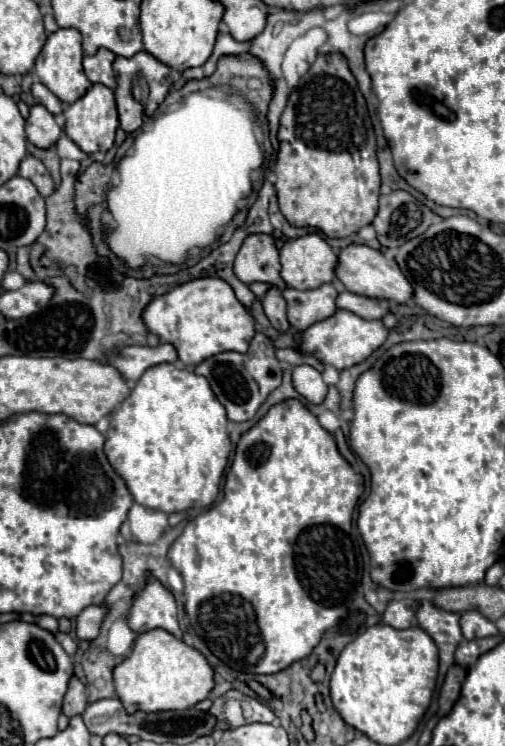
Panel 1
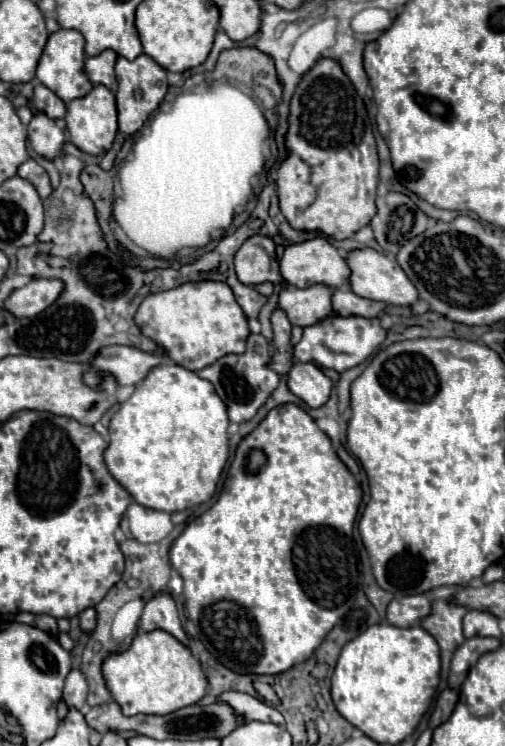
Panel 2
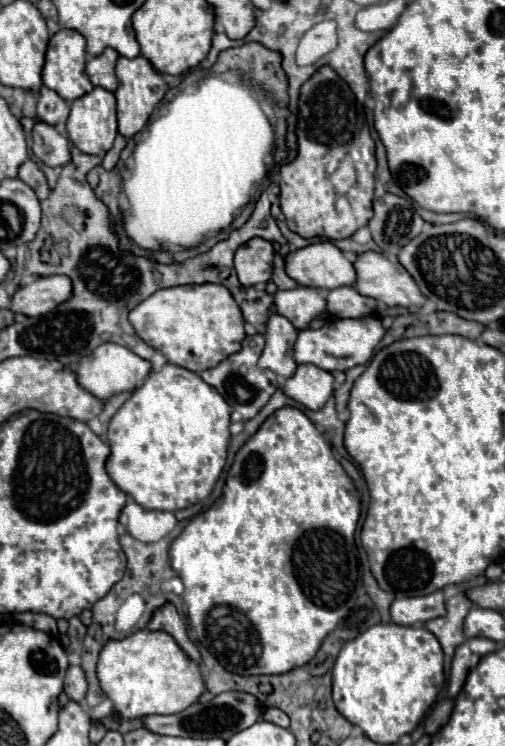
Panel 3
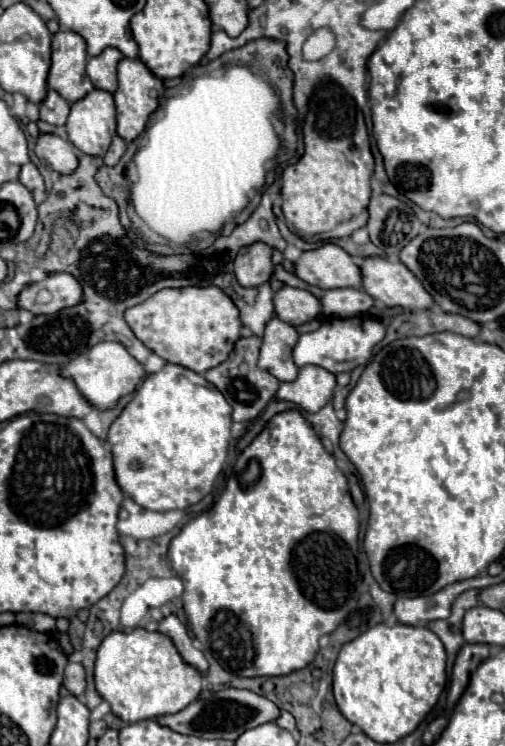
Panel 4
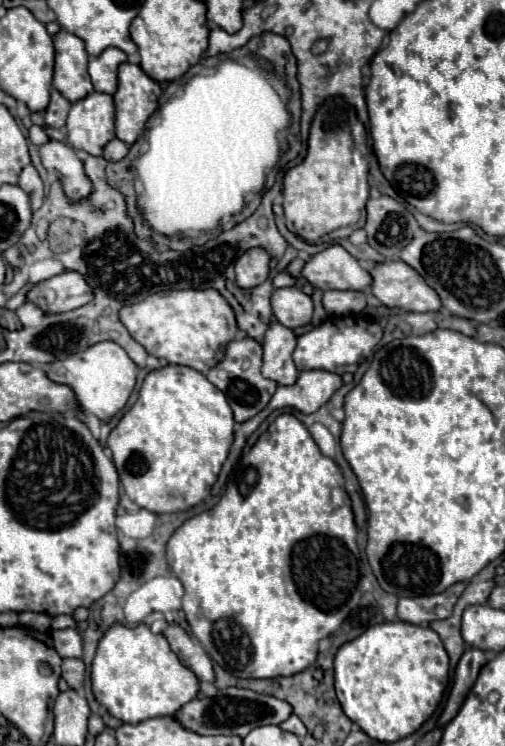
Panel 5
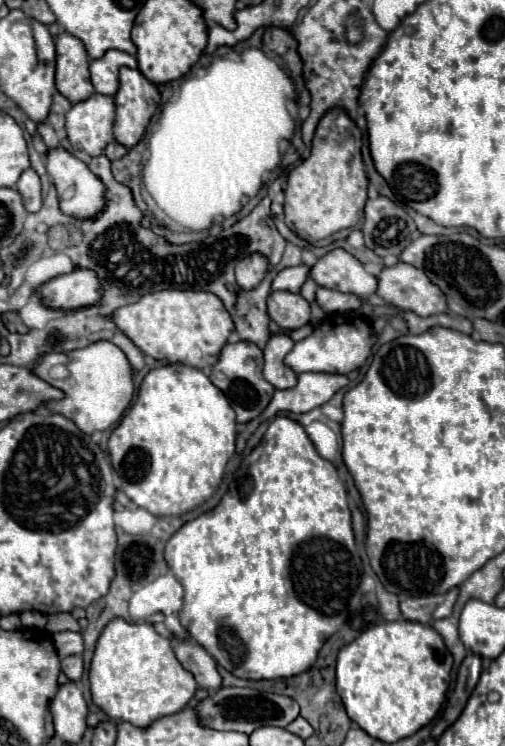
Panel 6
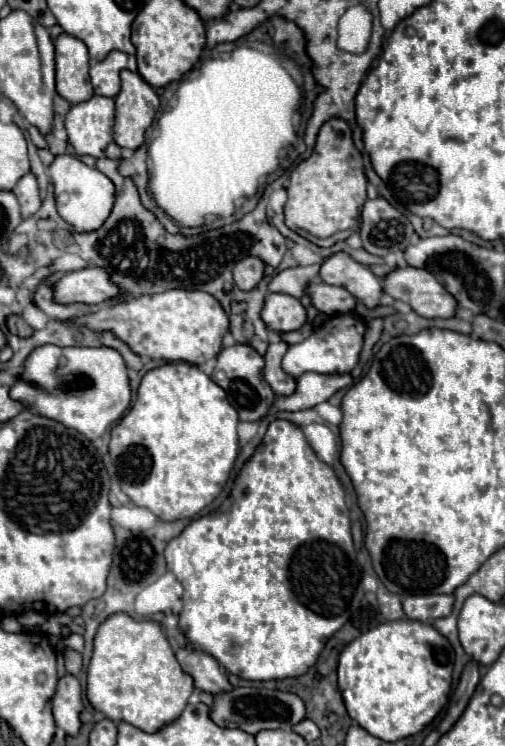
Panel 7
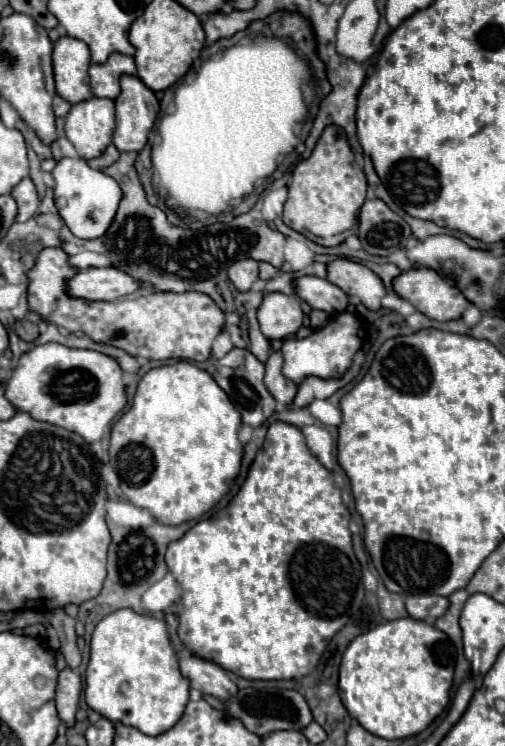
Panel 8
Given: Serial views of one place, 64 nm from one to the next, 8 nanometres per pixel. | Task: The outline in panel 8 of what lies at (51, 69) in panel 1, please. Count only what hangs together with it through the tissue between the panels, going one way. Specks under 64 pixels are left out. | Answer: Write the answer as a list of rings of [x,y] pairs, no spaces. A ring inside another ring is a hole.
[[[70,36],[60,38],[54,44],[52,66],[54,66],[54,82],[58,96],[68,100],[70,104],[78,104],[92,98],[90,78],[88,78],[90,50],[86,42]]]

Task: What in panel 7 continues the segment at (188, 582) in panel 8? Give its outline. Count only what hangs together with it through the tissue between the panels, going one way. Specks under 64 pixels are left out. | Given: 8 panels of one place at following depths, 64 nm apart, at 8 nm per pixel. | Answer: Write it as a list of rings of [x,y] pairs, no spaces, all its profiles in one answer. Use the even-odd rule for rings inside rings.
[[[288,420],[270,422],[262,444],[256,448],[252,458],[244,464],[242,472],[238,474],[230,498],[226,498],[226,502],[216,512],[190,522],[190,526],[186,526],[180,536],[170,540],[166,546],[164,558],[166,558],[168,570],[184,586],[184,596],[182,596],[184,608],[180,612],[182,634],[186,636],[186,640],[190,640],[190,644],[194,648],[200,648],[202,652],[210,654],[230,674],[236,674],[244,680],[282,680],[282,678],[298,678],[298,676],[306,674],[316,664],[326,640],[348,622],[350,604],[354,600],[356,586],[360,590],[360,566],[358,566],[356,550],[352,544],[350,518],[348,518],[348,508],[344,502],[344,490],[342,490],[334,470],[316,458],[314,450],[306,442],[302,430]]]

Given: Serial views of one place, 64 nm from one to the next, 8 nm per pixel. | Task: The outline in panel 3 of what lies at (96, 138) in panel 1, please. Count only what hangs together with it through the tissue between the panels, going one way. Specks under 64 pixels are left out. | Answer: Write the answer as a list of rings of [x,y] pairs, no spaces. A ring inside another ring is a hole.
[[[94,88],[86,96],[74,100],[72,106],[70,106],[70,116],[68,116],[68,122],[66,122],[66,130],[68,130],[68,138],[72,140],[72,144],[78,150],[82,150],[84,154],[104,156],[112,148],[112,142],[114,142],[114,138],[118,134],[114,94],[104,90],[104,88]]]

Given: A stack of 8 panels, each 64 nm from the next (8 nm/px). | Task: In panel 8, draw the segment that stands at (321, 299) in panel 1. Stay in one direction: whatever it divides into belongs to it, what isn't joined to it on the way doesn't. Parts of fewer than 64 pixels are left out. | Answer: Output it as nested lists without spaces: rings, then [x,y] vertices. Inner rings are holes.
[[[280,292],[266,294],[258,308],[260,330],[268,340],[282,340],[296,334],[302,326],[304,312],[296,296],[286,296]]]

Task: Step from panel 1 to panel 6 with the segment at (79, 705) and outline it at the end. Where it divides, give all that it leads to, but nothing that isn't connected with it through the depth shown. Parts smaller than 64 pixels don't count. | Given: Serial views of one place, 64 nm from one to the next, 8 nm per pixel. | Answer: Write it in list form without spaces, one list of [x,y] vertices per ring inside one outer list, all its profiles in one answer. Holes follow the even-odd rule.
[[[74,654],[74,656],[66,656],[64,660],[62,660],[62,670],[64,670],[64,674],[70,678],[70,680],[80,680],[80,676],[82,676],[82,672],[84,672],[84,666],[82,666],[82,656],[78,656],[78,654]]]

